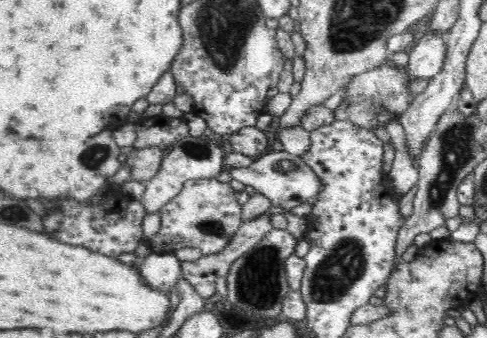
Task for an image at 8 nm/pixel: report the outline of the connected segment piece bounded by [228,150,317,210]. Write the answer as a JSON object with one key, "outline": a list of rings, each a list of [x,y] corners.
{"outline":[[[272,150],[254,157],[254,159],[249,167],[230,168],[228,172],[234,180],[246,186],[252,186],[255,192],[264,193],[272,201],[275,210],[288,210],[310,202],[317,184],[315,184],[314,172],[303,164],[299,156],[287,151],[274,152]]]}

